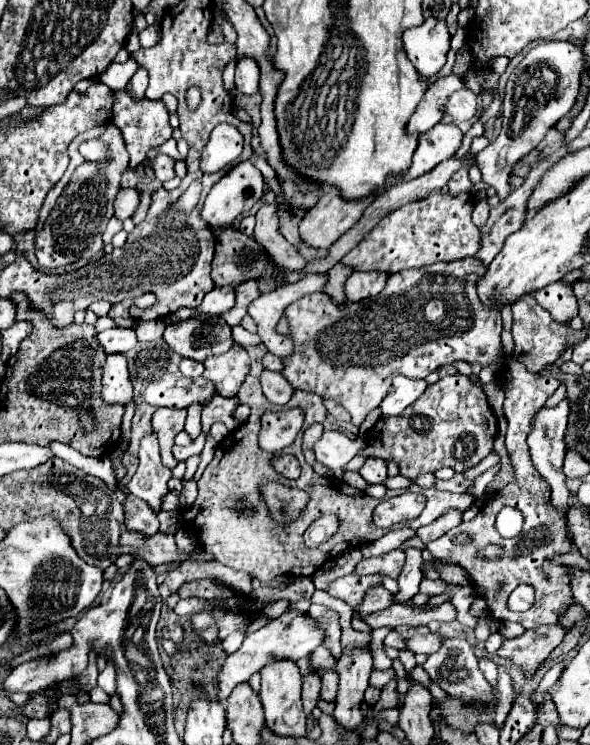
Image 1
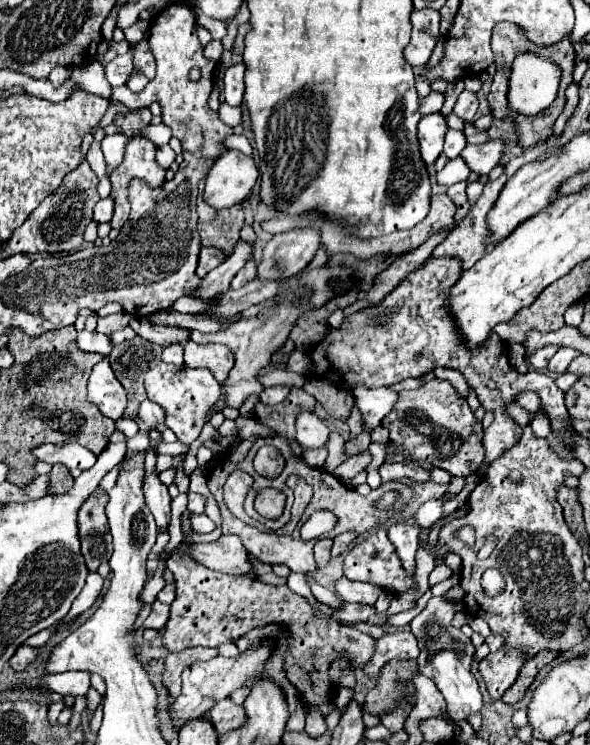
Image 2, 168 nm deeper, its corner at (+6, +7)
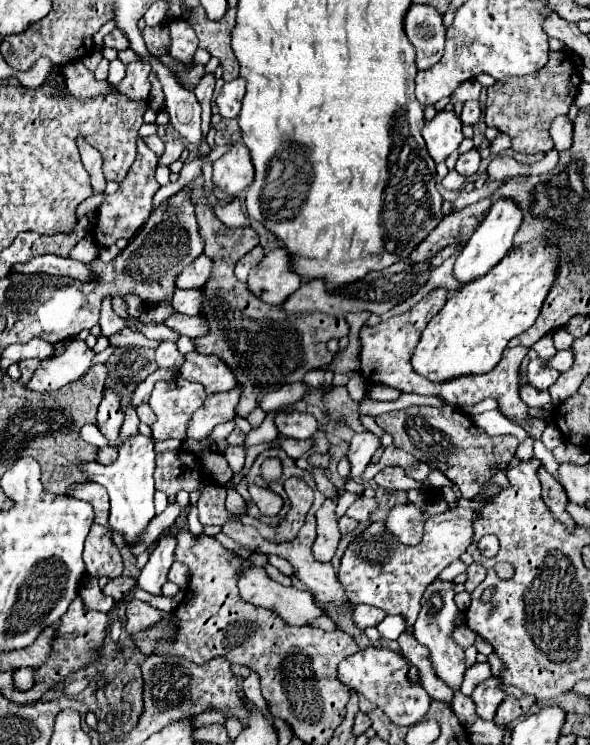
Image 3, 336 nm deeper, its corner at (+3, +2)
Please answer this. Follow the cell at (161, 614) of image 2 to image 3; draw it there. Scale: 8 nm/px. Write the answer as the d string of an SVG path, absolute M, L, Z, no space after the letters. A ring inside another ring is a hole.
M130 600L126 606L126 630L130 634L146 630L148 626L156 624L160 618L164 618L164 614L160 614L156 608L152 608L142 600Z

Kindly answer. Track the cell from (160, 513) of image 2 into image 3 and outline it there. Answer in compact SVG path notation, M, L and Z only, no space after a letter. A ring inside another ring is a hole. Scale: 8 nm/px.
M166 534L158 542L158 548L150 554L148 564L142 568L138 576L138 588L150 592L152 596L162 594L162 586L168 580L166 576L174 562L174 550L176 550L176 540L170 534Z

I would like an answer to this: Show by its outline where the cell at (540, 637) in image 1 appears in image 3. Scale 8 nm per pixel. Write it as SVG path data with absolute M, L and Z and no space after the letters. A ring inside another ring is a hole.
M490 676L488 680L484 680L482 684L478 684L472 692L472 702L476 704L476 716L482 720L492 720L496 714L496 708L500 706L500 702L504 700L504 692L498 688L500 680Z

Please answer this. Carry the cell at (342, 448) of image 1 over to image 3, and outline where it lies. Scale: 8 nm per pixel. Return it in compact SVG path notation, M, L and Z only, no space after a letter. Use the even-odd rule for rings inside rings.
M278 410L274 424L276 424L278 434L296 438L296 440L308 440L318 430L316 418L312 414L302 414L298 410L292 410L292 412Z

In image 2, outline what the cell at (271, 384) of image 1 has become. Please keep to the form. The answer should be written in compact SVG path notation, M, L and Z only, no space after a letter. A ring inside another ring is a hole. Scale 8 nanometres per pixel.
M275 385L275 387L265 387L259 397L261 397L261 401L267 403L267 405L277 405L277 403L281 403L287 395L289 395L289 387L285 387L285 385Z

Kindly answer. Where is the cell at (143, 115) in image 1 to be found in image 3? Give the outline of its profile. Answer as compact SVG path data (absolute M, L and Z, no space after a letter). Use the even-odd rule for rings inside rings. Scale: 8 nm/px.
M138 146L138 158L132 164L126 180L122 180L120 188L114 194L106 196L104 202L98 206L96 222L90 228L90 234L96 242L96 246L100 246L100 248L112 246L112 244L116 244L118 238L130 240L136 234L136 230L140 226L144 226L144 222L152 214L152 196L160 188L160 184L154 178L156 166L158 166L158 156L148 146Z

